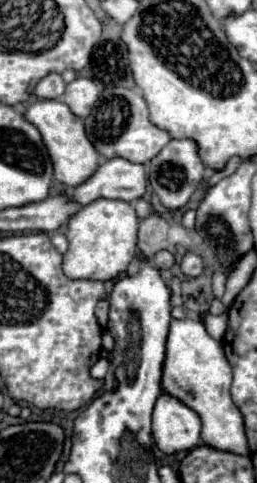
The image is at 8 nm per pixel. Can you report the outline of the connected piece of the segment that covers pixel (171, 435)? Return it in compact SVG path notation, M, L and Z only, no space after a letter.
M161 393L153 409L153 441L157 447L173 455L177 451L189 451L199 445L201 419L177 397Z

